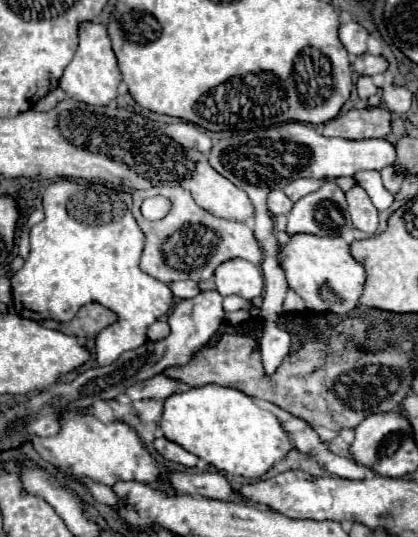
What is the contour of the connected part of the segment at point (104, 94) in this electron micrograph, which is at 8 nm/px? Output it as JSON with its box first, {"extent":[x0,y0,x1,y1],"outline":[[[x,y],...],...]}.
{"extent":[59,22,121,106],"outline":[[[81,22],[79,24],[79,48],[75,58],[65,68],[59,86],[65,90],[69,98],[79,102],[87,102],[93,106],[105,106],[117,96],[117,86],[121,82],[121,72],[117,66],[117,58],[111,48],[111,38],[107,34],[107,26],[101,22]]]}

